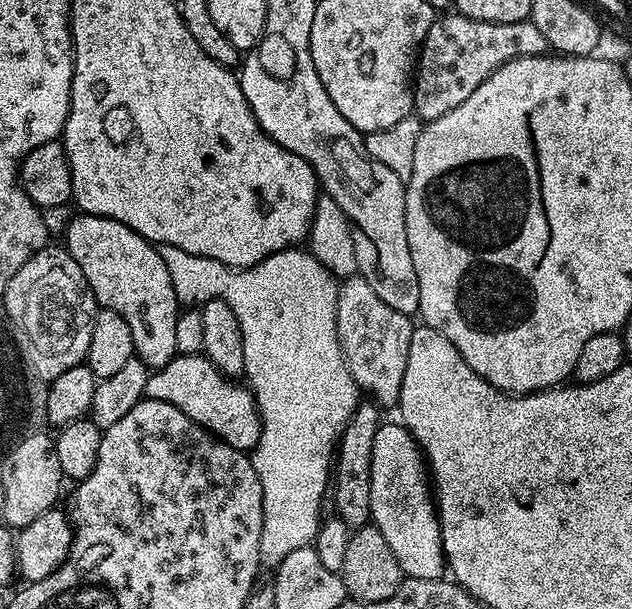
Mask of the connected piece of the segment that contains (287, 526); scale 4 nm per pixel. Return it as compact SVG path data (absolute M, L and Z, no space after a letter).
M163 244L159 251L181 306L220 297L230 303L234 315L238 315L238 324L242 326L242 351L246 355L244 377L260 413L260 438L250 453L252 466L262 483L260 563L264 567L275 567L290 555L290 551L298 551L298 547L315 542L322 520L320 504L326 501L330 489L330 470L334 465L338 438L358 404L358 390L342 359L342 347L336 334L337 278L326 271L311 252L300 247L278 251L248 269L231 269L218 259L190 255L182 251L182 247L173 245Z

